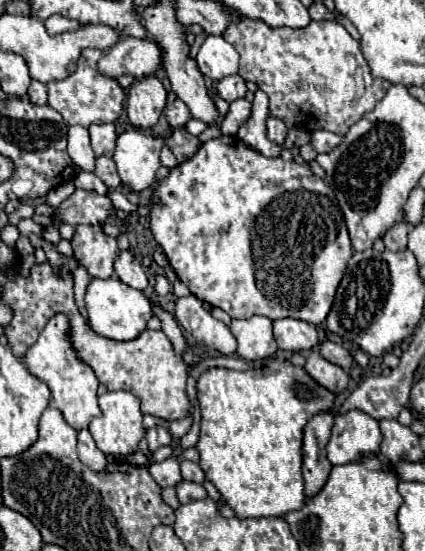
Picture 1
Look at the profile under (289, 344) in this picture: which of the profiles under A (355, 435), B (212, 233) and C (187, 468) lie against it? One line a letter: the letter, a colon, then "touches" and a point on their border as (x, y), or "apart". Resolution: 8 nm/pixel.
A: apart
B: touches (298, 318)
C: apart

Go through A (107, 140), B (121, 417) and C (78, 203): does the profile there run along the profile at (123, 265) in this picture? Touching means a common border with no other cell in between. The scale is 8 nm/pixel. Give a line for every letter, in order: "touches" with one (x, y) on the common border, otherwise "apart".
A: apart
B: apart
C: apart

